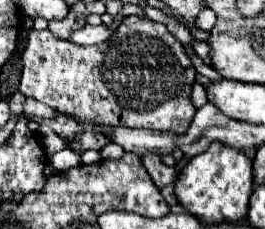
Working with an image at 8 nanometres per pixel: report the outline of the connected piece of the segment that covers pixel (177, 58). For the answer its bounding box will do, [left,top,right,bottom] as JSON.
[19,16,197,154]

